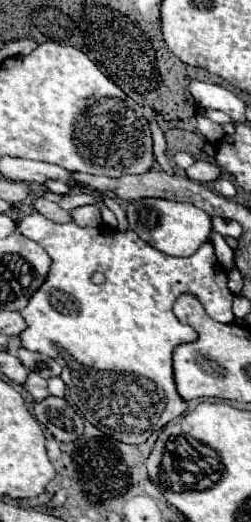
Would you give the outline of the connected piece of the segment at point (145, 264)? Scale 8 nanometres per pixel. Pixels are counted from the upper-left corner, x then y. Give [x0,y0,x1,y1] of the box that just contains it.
[18,212,235,444]

